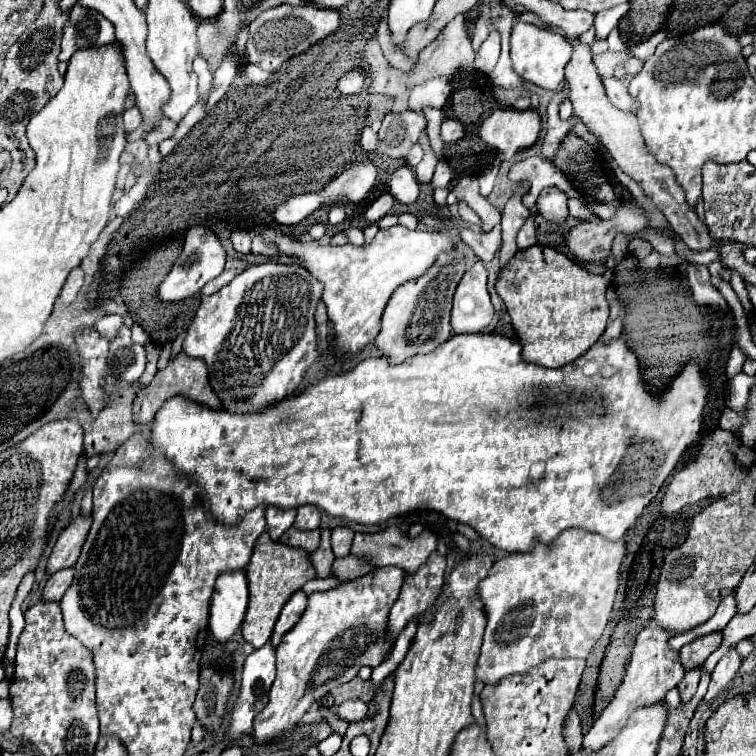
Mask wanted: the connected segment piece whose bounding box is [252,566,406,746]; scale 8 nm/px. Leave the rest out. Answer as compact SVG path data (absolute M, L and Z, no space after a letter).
M384 566L354 582L308 596L304 614L276 648L276 678L268 706L254 718L254 744L262 746L290 732L312 702L320 702L332 688L350 682L362 666L376 668L382 664L386 614L390 614L390 606L400 594L404 574L398 566Z

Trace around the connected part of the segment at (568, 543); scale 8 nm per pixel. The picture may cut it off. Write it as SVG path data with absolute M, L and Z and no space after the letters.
M570 528L554 538L548 548L534 546L530 554L510 554L500 558L478 588L486 606L488 626L484 632L476 678L484 684L496 684L504 676L526 672L548 658L586 658L608 624L624 552L624 540L610 542L594 532Z

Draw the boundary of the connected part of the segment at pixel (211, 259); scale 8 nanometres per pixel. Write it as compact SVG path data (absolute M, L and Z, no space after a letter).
M192 226L186 232L184 240L186 242L184 242L182 254L174 262L170 274L160 284L160 298L166 300L166 302L176 302L176 300L184 300L184 298L194 296L196 292L202 290L202 286L208 280L220 276L220 272L224 270L224 264L226 264L226 250L212 230L208 230L204 226Z

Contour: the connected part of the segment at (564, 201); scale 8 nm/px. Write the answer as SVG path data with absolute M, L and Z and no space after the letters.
M546 188L538 196L540 214L554 226L562 226L568 218L568 196L558 188Z

